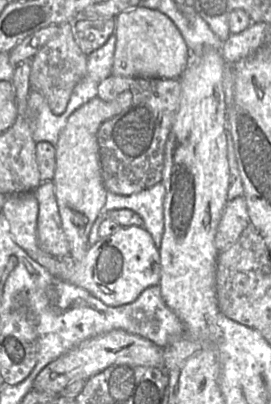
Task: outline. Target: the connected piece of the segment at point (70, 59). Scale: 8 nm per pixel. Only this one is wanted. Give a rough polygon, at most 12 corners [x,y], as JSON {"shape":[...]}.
{"shape":[[74,24],[31,59],[31,90],[63,114],[86,73]]}

